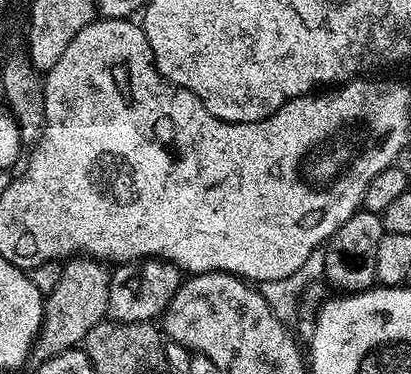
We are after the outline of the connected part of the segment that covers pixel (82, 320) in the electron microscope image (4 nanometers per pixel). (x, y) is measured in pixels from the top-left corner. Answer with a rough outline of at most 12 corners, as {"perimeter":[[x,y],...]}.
{"perimeter":[[77,255],[44,298],[37,358],[77,348],[108,317],[112,274]]}

